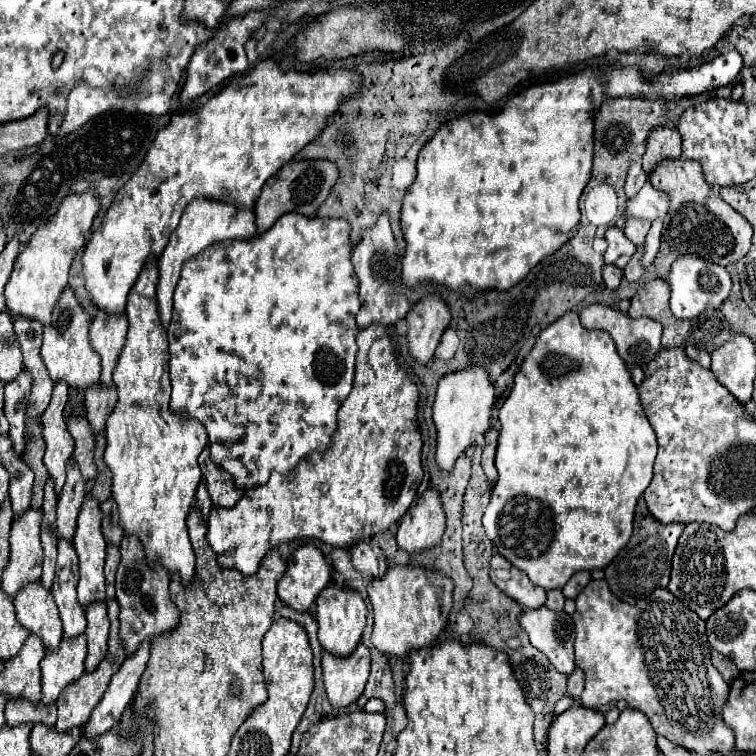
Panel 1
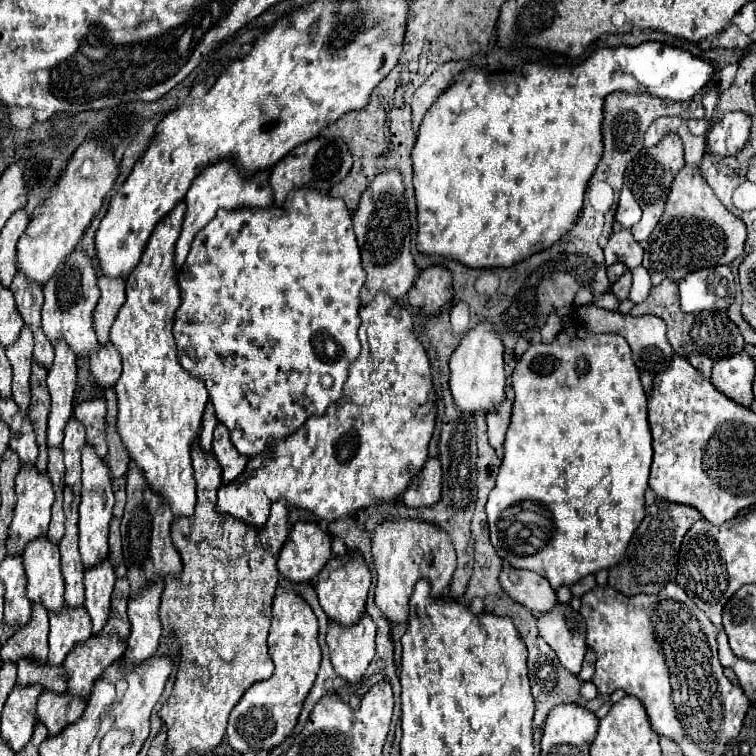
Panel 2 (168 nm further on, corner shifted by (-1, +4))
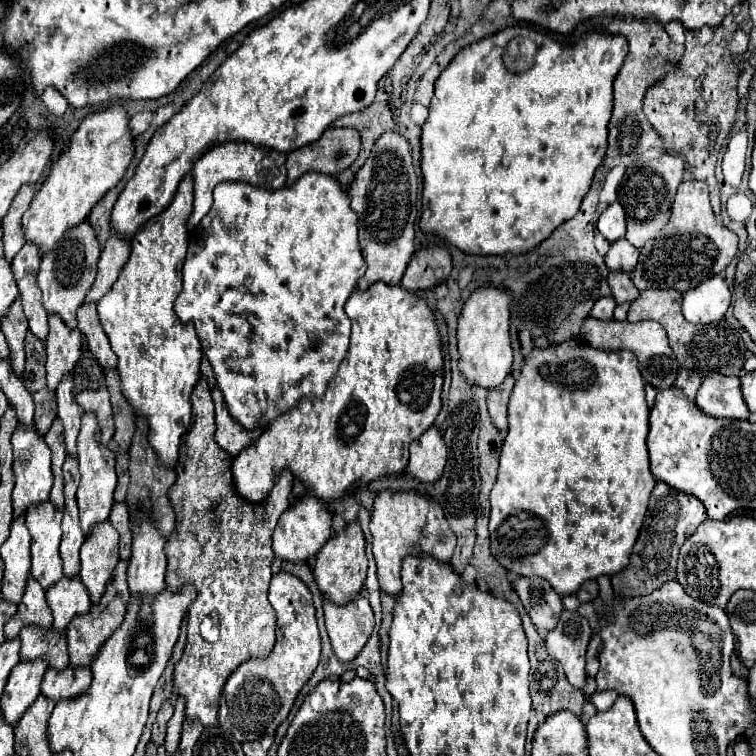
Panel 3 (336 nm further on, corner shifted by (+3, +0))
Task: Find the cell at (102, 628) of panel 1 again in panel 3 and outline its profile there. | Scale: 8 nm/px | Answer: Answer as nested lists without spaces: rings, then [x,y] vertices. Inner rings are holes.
[[[104,520],[92,528],[92,532],[86,536],[86,542],[80,548],[80,576],[90,592],[90,600],[100,600],[106,582],[112,576],[114,566],[118,564],[118,532],[110,524],[110,520]]]

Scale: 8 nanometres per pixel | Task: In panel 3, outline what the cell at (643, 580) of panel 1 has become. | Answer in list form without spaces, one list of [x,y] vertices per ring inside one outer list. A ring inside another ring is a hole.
[[[658,482],[650,496],[650,506],[644,518],[642,532],[634,544],[634,552],[630,556],[630,564],[620,574],[612,576],[614,594],[622,598],[634,598],[642,594],[654,592],[664,582],[676,578],[676,558],[680,552],[680,546],[686,542],[686,538],[704,522],[708,520],[704,504],[684,492],[678,492],[670,488],[664,482]]]

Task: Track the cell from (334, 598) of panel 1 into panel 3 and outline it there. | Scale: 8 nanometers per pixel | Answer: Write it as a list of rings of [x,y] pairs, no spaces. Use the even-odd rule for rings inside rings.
[[[352,522],[346,524],[346,528],[342,532],[338,532],[336,536],[332,536],[322,550],[316,556],[314,562],[314,576],[316,576],[316,584],[322,590],[324,596],[330,596],[330,600],[338,600],[344,602],[350,600],[350,596],[354,596],[354,592],[362,590],[362,584],[366,580],[366,570],[368,570],[368,560],[364,554],[364,534],[360,524]]]

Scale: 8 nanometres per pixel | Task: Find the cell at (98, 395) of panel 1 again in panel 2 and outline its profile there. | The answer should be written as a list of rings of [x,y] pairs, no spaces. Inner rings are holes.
[[[98,348],[98,352],[94,352],[94,356],[90,356],[90,372],[96,380],[96,384],[100,388],[112,388],[116,386],[118,378],[120,378],[120,356],[118,350],[112,348]]]

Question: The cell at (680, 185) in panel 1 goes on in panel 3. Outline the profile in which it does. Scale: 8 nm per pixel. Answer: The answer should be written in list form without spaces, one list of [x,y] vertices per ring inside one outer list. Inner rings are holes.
[[[688,180],[682,182],[676,192],[672,216],[666,228],[654,240],[646,242],[646,246],[640,250],[640,260],[632,274],[632,280],[638,290],[672,288],[678,292],[688,292],[704,280],[722,274],[736,252],[738,236],[716,220],[708,202],[708,186],[704,182]]]

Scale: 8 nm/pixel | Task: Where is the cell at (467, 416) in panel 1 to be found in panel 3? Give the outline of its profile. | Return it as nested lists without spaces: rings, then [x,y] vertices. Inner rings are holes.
[[[496,286],[476,288],[464,302],[462,314],[458,318],[458,350],[460,350],[460,372],[470,384],[482,388],[494,388],[502,384],[512,366],[512,346],[510,346],[510,302],[508,290]]]

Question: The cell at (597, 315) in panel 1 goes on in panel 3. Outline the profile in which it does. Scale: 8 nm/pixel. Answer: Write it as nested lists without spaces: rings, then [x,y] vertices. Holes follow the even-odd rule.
[[[588,318],[580,330],[580,336],[586,344],[590,344],[592,348],[600,348],[600,350],[630,350],[638,356],[640,360],[640,372],[644,376],[644,380],[656,388],[670,388],[678,376],[678,362],[676,356],[672,352],[672,348],[668,346],[668,336],[666,330],[658,324],[658,322],[600,322],[594,318]]]

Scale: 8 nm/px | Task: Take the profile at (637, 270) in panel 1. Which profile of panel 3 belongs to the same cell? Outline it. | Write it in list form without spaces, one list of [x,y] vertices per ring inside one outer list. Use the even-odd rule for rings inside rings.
[[[602,298],[602,300],[598,300],[598,302],[592,306],[590,316],[596,318],[596,320],[612,320],[614,308],[616,308],[614,298]]]

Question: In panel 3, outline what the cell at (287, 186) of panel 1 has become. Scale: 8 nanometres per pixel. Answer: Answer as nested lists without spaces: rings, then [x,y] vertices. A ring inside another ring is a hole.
[[[330,126],[314,144],[302,146],[288,154],[286,184],[288,186],[294,184],[306,172],[322,172],[338,176],[358,158],[360,148],[362,142],[358,130]]]

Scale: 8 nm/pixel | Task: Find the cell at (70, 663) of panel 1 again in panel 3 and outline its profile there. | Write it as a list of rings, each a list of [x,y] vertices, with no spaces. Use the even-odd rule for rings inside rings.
[[[62,576],[56,584],[52,584],[46,590],[46,598],[52,608],[52,616],[54,616],[52,626],[56,628],[56,632],[64,632],[70,620],[82,612],[88,612],[92,604],[90,594],[82,584],[80,576],[74,578]]]

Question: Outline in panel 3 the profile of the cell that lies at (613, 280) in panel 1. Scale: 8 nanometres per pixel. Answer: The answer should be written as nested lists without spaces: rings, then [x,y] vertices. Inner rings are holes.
[[[610,272],[608,284],[612,288],[612,296],[614,296],[616,304],[634,302],[638,298],[638,294],[640,294],[638,288],[632,284],[630,274],[626,274],[626,272]]]

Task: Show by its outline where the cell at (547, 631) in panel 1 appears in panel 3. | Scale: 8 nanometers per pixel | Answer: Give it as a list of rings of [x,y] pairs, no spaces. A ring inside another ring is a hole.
[[[564,610],[558,626],[546,634],[546,648],[556,658],[574,688],[586,686],[586,648],[590,642],[590,626],[578,612]]]

